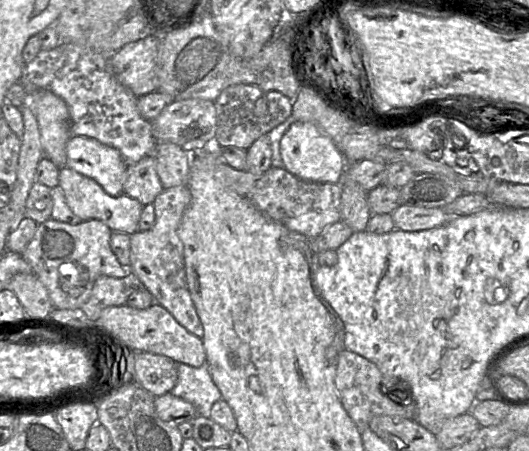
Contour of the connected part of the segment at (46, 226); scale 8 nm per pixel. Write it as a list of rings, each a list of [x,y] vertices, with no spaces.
[[[50,218],[38,224],[32,240],[21,255],[46,287],[53,308],[81,308],[89,299],[99,276],[123,278],[128,274],[128,269],[119,263],[111,250],[112,233],[106,224],[96,219],[71,225]]]

